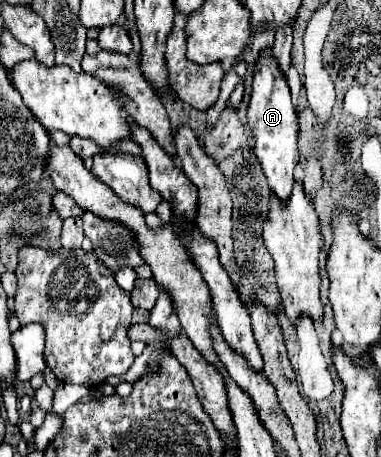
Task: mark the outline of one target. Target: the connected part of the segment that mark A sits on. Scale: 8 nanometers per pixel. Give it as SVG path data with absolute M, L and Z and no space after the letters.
M265 49L255 65L255 77L253 77L253 93L247 109L247 121L255 137L255 155L263 167L263 173L267 177L267 185L271 193L281 201L287 203L293 189L293 169L299 163L299 151L297 151L297 117L291 103L289 85L275 69L275 61L271 61L271 49Z

